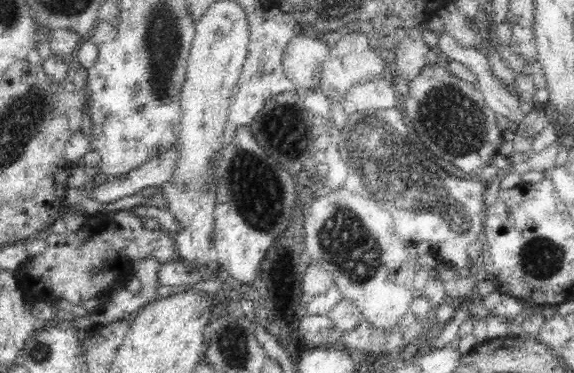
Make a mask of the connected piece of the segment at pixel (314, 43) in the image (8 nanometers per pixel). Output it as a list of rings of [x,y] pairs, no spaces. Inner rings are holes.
[[[297,33],[288,42],[284,56],[283,68],[300,94],[317,89],[321,80],[322,64],[331,48],[325,41],[316,37],[298,36]]]

